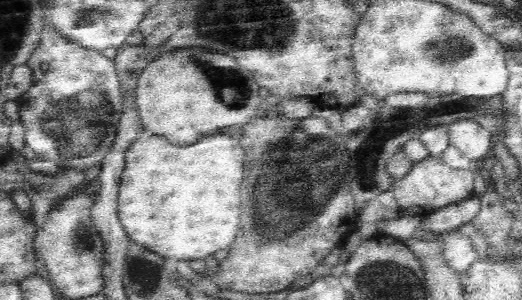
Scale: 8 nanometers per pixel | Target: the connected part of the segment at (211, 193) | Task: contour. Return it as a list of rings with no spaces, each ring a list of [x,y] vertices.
[[[222,133],[202,137],[196,145],[190,147],[172,145],[168,139],[160,135],[151,135],[146,141],[142,141],[142,138],[137,139],[128,149],[128,153],[125,153],[126,169],[122,173],[118,195],[118,217],[131,243],[138,243],[158,253],[164,260],[178,260],[180,264],[187,264],[190,260],[206,260],[208,255],[224,247],[230,247],[240,229],[238,189],[242,183],[244,153],[241,143],[234,137]]]

